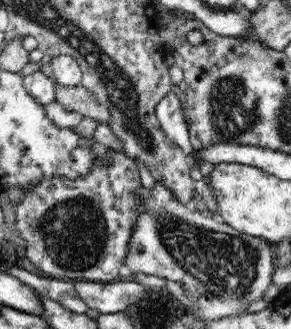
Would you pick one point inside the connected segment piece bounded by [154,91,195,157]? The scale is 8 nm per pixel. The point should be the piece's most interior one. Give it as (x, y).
(167, 109)

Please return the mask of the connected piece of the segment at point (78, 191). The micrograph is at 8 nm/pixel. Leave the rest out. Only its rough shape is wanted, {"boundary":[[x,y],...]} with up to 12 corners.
{"boundary":[[110,149],[15,207],[25,253],[64,281],[111,282],[140,177]]}

